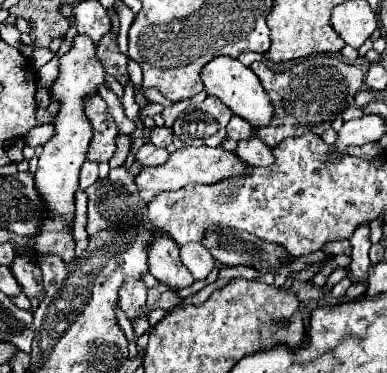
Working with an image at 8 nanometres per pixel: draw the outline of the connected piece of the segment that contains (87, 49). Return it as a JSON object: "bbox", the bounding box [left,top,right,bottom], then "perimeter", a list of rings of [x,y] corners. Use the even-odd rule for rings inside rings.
{"bbox":[31,34,105,262],"perimeter":[[[75,34],[69,52],[59,56],[59,74],[51,86],[51,100],[59,102],[59,112],[55,118],[55,134],[47,144],[43,144],[43,154],[39,156],[39,168],[35,172],[35,184],[39,194],[43,194],[47,206],[51,206],[51,218],[43,224],[43,230],[31,240],[33,252],[53,252],[69,262],[75,256],[75,240],[71,236],[73,224],[73,196],[79,188],[79,170],[87,160],[87,150],[93,138],[91,120],[85,114],[87,98],[99,94],[99,86],[105,84],[105,68],[95,54],[95,44],[83,34]]]}

